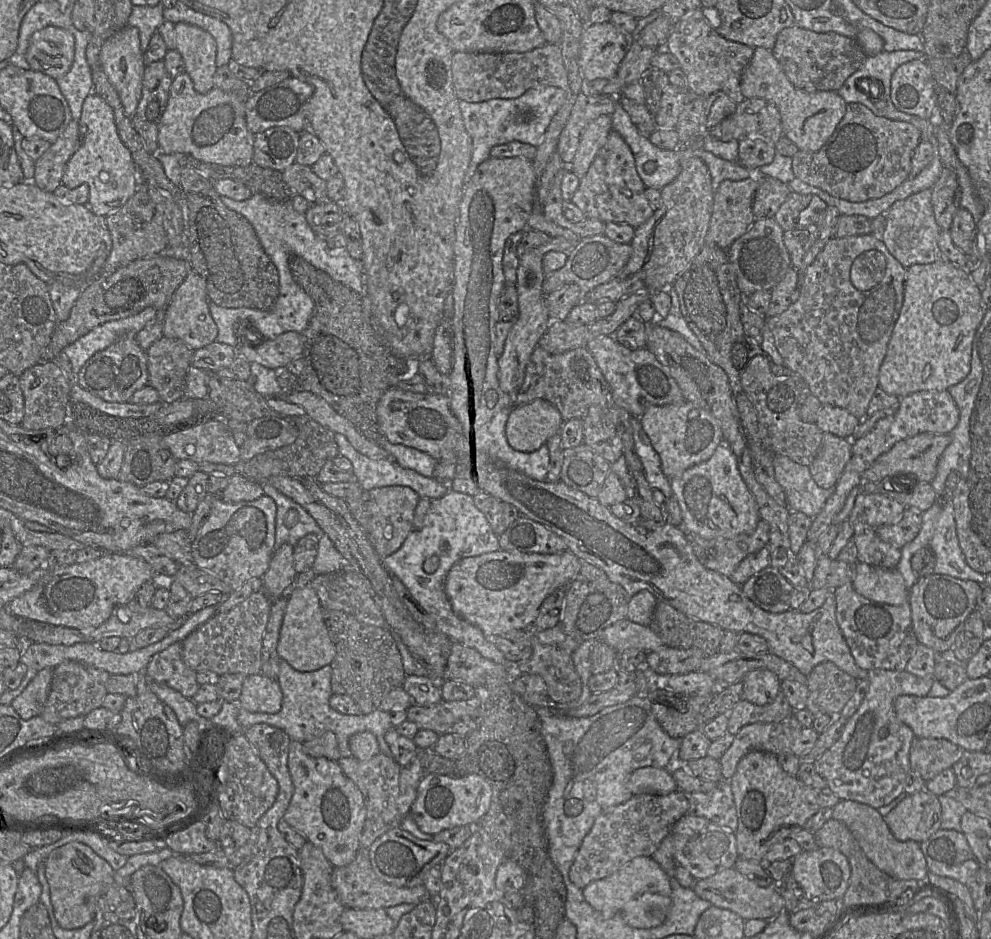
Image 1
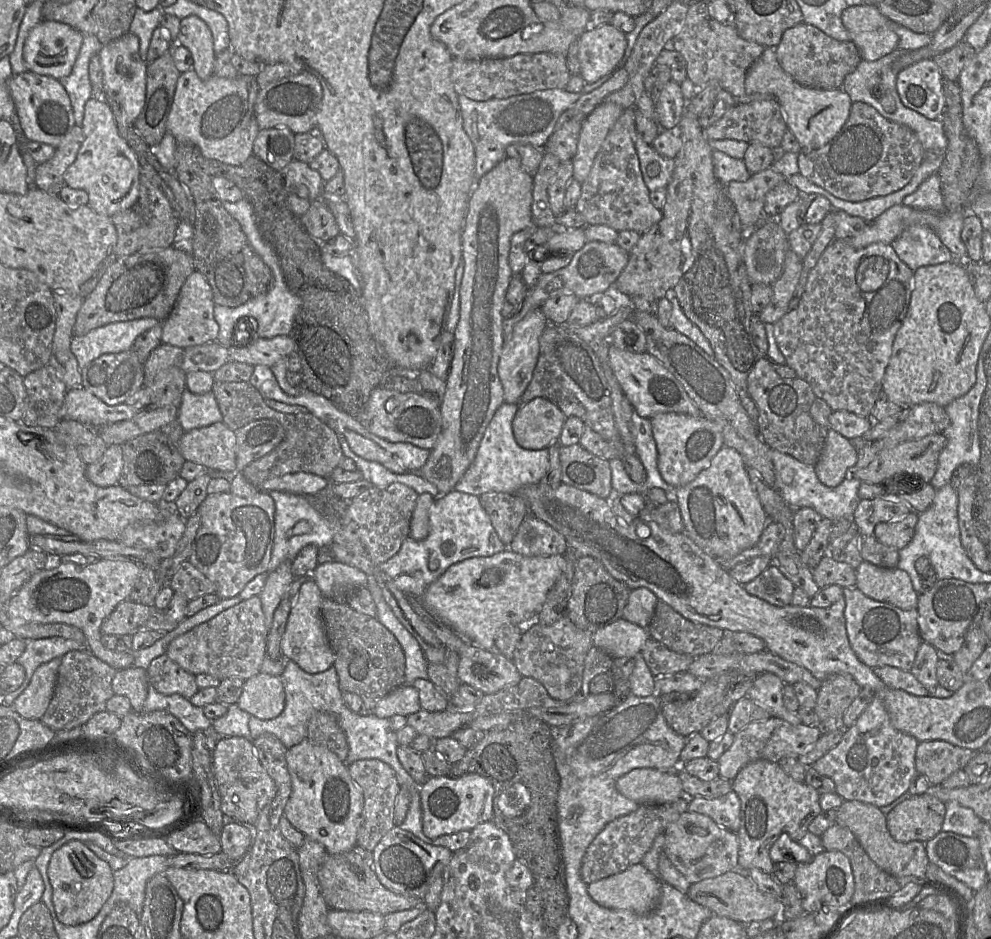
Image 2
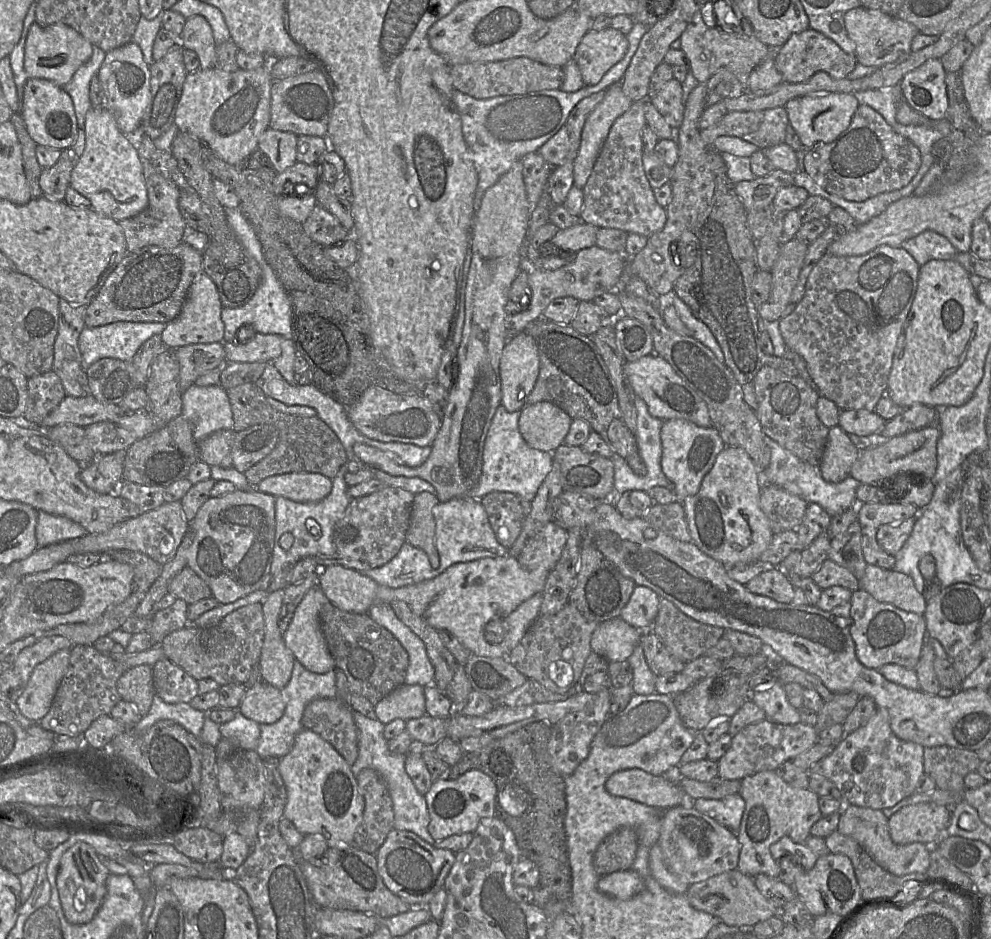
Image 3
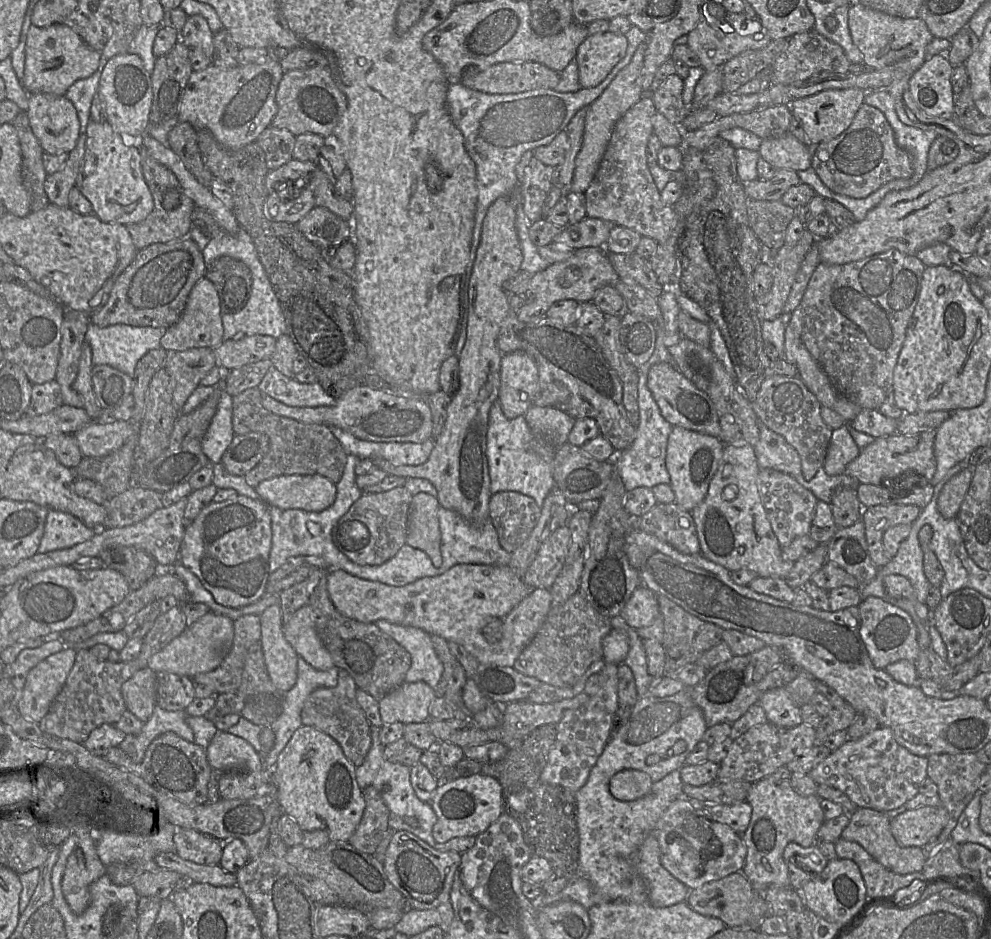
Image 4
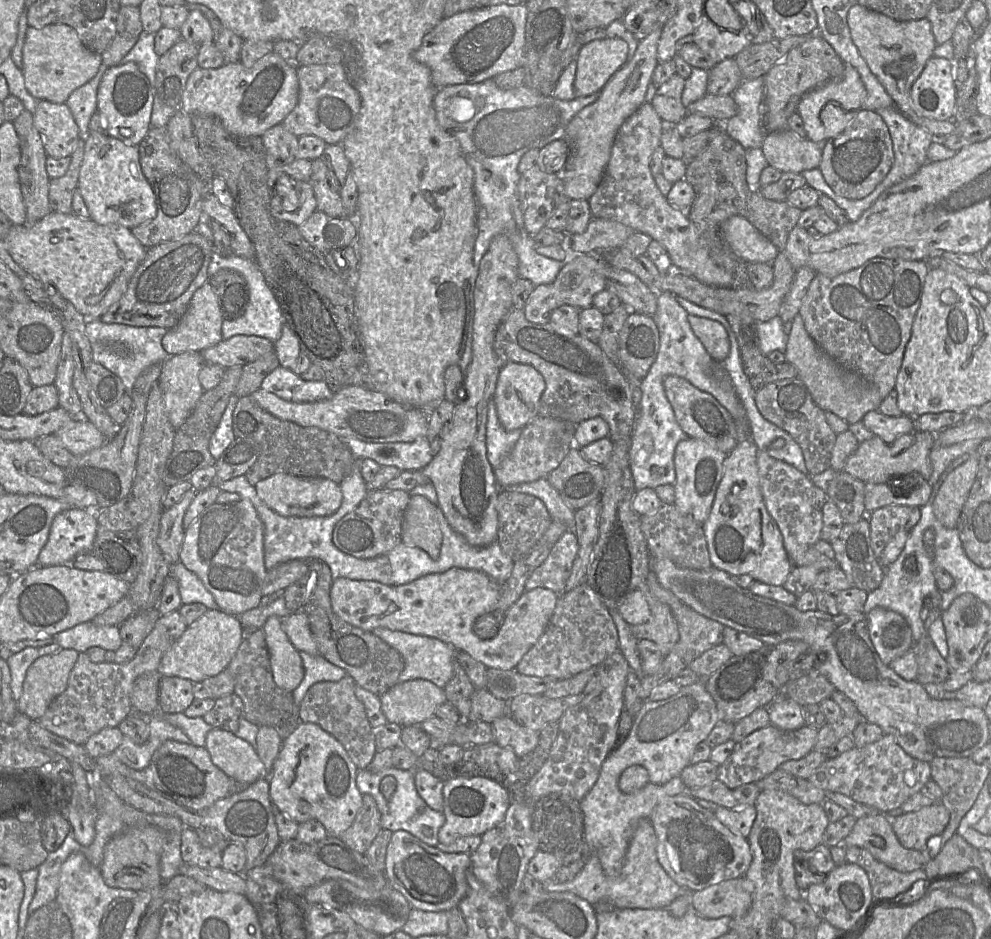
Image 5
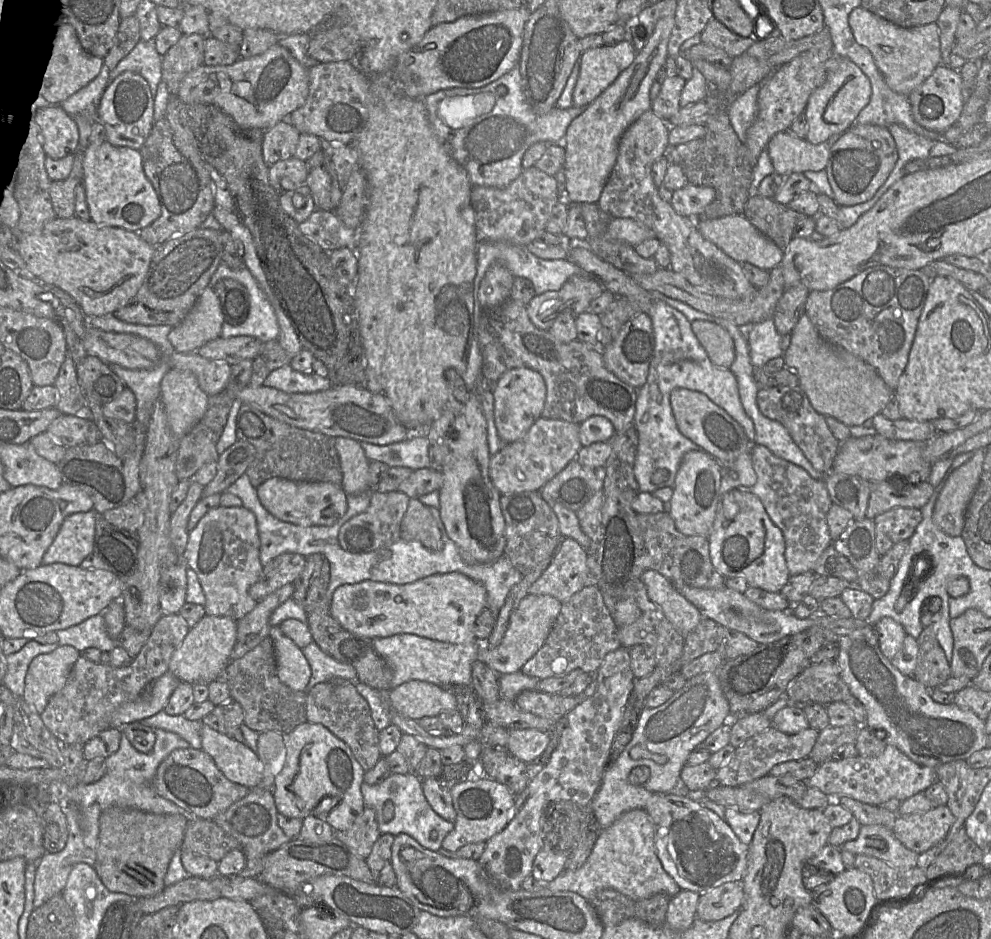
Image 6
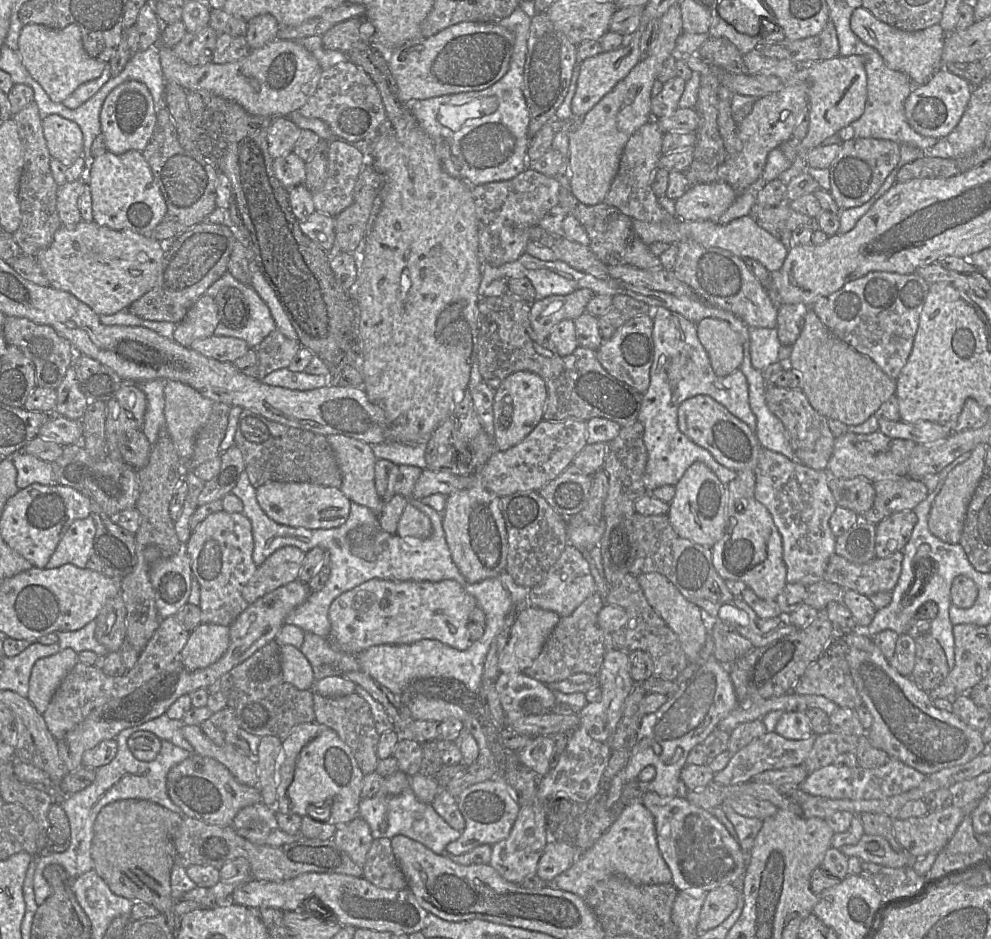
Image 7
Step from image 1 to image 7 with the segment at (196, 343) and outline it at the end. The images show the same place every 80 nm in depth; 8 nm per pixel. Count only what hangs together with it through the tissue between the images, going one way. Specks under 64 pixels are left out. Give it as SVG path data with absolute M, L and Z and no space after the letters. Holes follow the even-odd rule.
M204 294L176 325L173 340L184 347L189 347L196 340L212 336L219 322L215 299Z

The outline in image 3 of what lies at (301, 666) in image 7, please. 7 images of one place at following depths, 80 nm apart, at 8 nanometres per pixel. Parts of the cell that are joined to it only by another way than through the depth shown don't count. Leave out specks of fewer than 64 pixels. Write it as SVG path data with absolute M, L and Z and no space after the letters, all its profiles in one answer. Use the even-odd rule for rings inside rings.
M278 589L269 591L264 600L265 633L260 656L262 680L280 690L288 684L295 661L278 626L283 596L284 590Z

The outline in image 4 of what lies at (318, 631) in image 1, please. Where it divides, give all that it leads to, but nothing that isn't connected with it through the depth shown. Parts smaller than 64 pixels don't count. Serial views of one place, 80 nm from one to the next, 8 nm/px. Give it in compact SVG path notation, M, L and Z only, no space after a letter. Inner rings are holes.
M308 604L299 608L284 624L283 633L296 653L316 670L326 671L335 666L318 636Z

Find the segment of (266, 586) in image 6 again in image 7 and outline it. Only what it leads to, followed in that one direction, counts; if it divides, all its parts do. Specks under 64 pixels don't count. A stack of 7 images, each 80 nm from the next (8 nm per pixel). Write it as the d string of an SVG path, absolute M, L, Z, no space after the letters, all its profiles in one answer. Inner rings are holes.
M295 546L275 551L257 567L243 589L243 598L252 604L264 595L298 579L306 553Z

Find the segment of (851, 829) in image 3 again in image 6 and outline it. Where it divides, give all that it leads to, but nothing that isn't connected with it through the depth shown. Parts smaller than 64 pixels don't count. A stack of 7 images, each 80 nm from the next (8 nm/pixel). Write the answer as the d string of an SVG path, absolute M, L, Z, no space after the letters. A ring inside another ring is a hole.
M861 825L859 835L855 840L847 841L839 848L840 851L849 851L854 855L865 855L879 859L888 865L899 869L917 867L919 854L907 849L896 837L893 830L880 825Z

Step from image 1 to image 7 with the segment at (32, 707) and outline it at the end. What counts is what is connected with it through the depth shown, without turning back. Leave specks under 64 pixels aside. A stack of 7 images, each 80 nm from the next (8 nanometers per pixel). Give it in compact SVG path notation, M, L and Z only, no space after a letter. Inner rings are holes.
M67 648L37 660L32 668L27 699L43 714L55 692L78 663L78 653Z

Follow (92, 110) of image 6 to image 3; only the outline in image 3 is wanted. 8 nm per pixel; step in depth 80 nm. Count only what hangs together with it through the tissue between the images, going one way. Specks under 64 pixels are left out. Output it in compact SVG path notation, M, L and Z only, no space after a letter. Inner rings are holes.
M93 47L91 59L82 65L72 79L62 88L71 97L75 109L78 129L84 131L86 113L92 107L89 91L93 76L98 75L106 53L99 47Z

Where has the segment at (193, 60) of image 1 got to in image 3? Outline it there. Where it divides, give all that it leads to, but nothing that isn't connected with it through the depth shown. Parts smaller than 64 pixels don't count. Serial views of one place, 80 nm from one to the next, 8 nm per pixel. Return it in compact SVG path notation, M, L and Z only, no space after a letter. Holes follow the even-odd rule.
M194 15L186 19L178 42L184 49L196 52L200 61L199 69L214 67L217 45L214 42L211 26L203 16Z

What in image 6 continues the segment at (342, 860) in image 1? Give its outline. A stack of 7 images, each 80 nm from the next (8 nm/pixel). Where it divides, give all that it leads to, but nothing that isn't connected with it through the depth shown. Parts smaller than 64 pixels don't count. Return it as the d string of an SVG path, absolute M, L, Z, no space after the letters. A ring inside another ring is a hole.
M302 723L285 735L283 757L272 788L277 811L303 820L320 807L326 810L315 817L327 822L335 832L347 830L365 807L361 792L364 774L345 742L320 723Z

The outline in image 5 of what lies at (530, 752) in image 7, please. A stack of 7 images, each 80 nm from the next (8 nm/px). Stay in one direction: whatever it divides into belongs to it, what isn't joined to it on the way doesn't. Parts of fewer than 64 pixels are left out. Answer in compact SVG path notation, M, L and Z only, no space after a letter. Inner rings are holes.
M510 715L497 718L492 722L496 743L510 748L520 758L538 744L539 732L518 724Z

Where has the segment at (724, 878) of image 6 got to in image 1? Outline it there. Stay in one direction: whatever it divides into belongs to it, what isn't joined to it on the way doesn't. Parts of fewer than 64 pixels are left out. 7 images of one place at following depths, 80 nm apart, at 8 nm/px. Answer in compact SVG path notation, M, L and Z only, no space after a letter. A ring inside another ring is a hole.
M686 813L672 827L673 857L687 869L695 880L701 880L728 868L734 867L738 853L735 833L724 829L703 817Z

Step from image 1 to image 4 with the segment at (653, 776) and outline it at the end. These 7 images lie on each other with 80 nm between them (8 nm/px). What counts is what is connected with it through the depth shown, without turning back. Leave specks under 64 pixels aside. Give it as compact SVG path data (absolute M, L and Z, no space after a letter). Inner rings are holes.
M625 769L617 772L609 782L612 796L621 801L634 801L650 793L653 781L640 770Z

